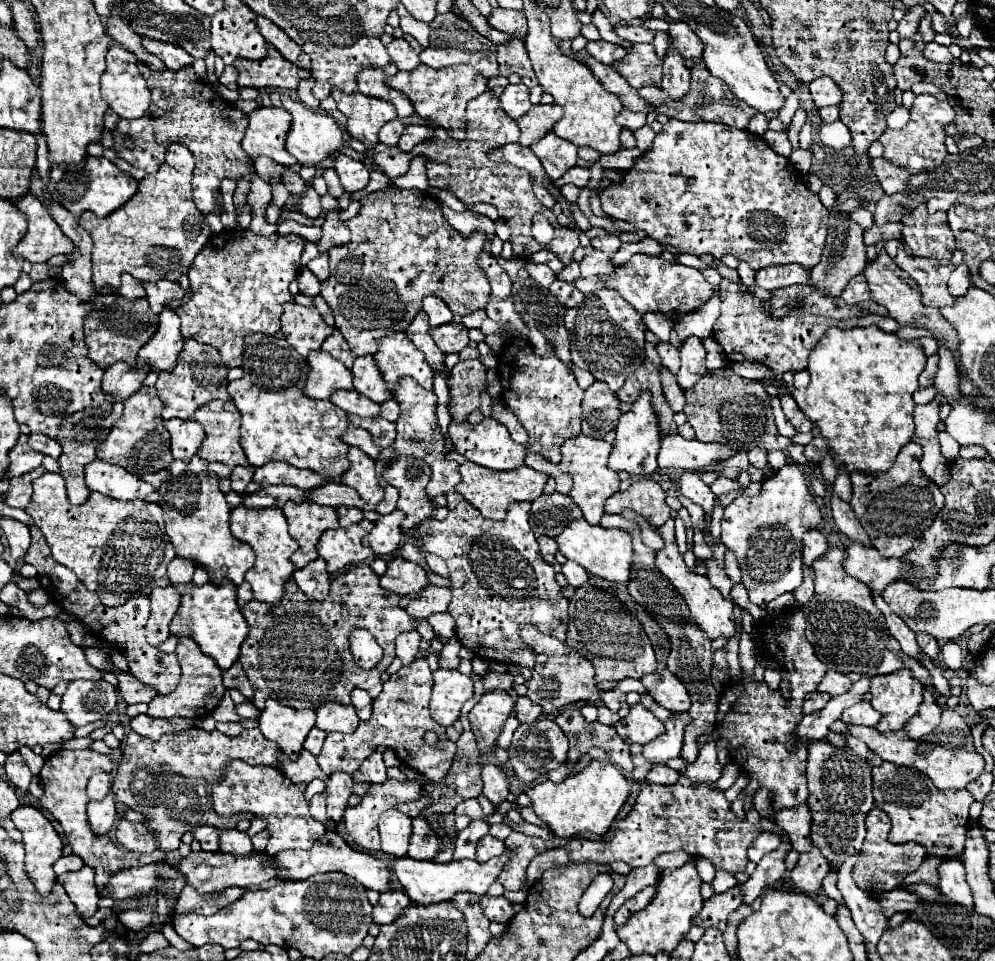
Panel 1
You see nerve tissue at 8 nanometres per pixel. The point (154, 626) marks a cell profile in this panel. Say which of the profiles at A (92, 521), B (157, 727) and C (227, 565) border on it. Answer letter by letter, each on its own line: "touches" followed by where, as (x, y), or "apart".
A: touches (162, 587)
B: apart
C: apart

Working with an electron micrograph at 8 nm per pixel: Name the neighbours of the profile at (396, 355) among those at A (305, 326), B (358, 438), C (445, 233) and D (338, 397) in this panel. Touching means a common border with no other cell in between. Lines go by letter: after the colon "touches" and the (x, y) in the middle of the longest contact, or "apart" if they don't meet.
A: apart
B: apart
C: touches (382, 338)
D: apart

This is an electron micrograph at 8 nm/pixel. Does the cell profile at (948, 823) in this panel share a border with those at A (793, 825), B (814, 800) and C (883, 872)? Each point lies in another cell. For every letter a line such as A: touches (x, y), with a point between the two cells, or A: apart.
A: apart
B: touches (871, 787)
C: touches (889, 832)

